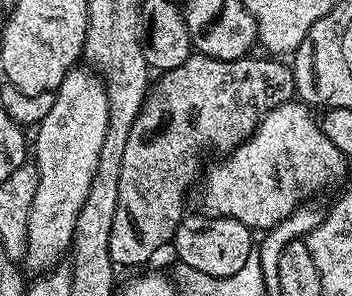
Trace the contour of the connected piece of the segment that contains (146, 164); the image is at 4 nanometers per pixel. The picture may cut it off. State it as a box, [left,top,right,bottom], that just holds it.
[110,53,296,268]

